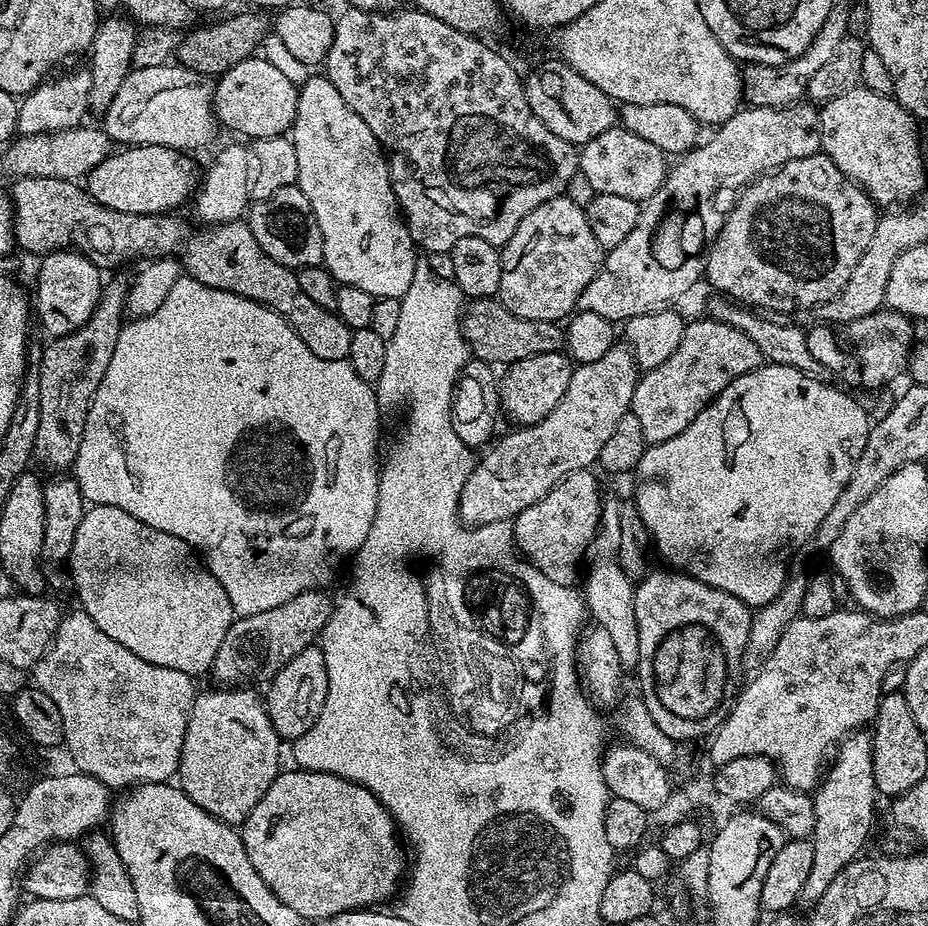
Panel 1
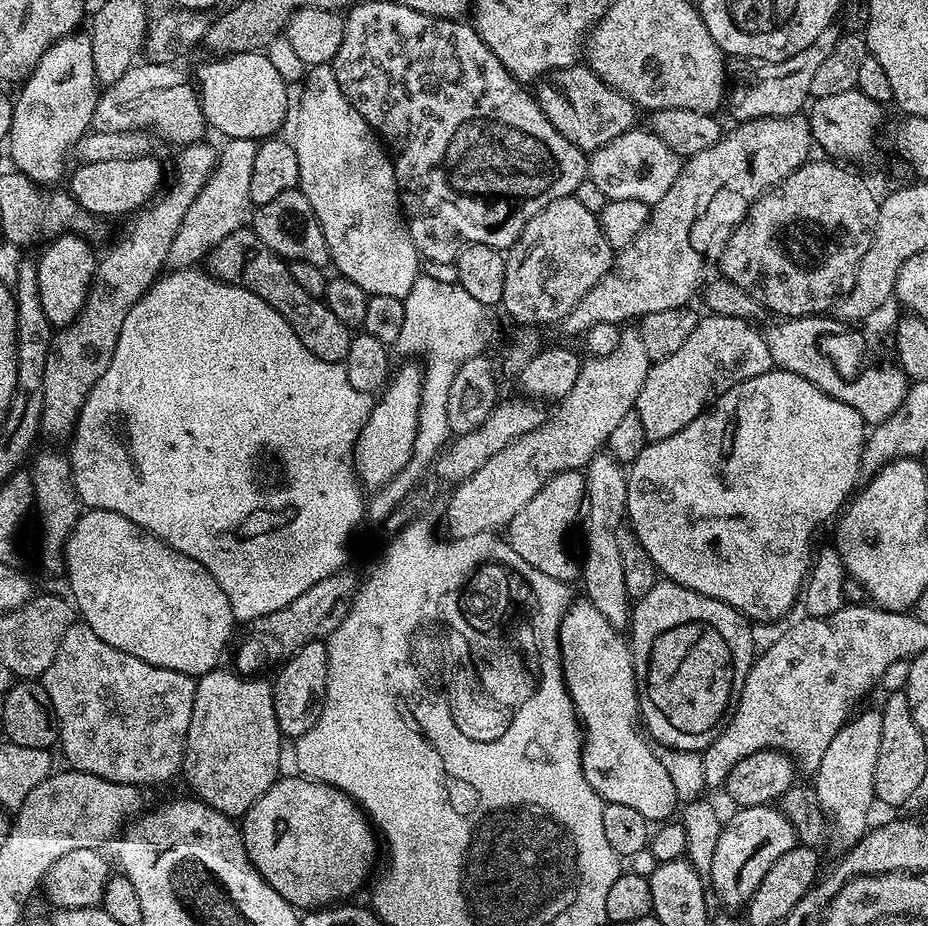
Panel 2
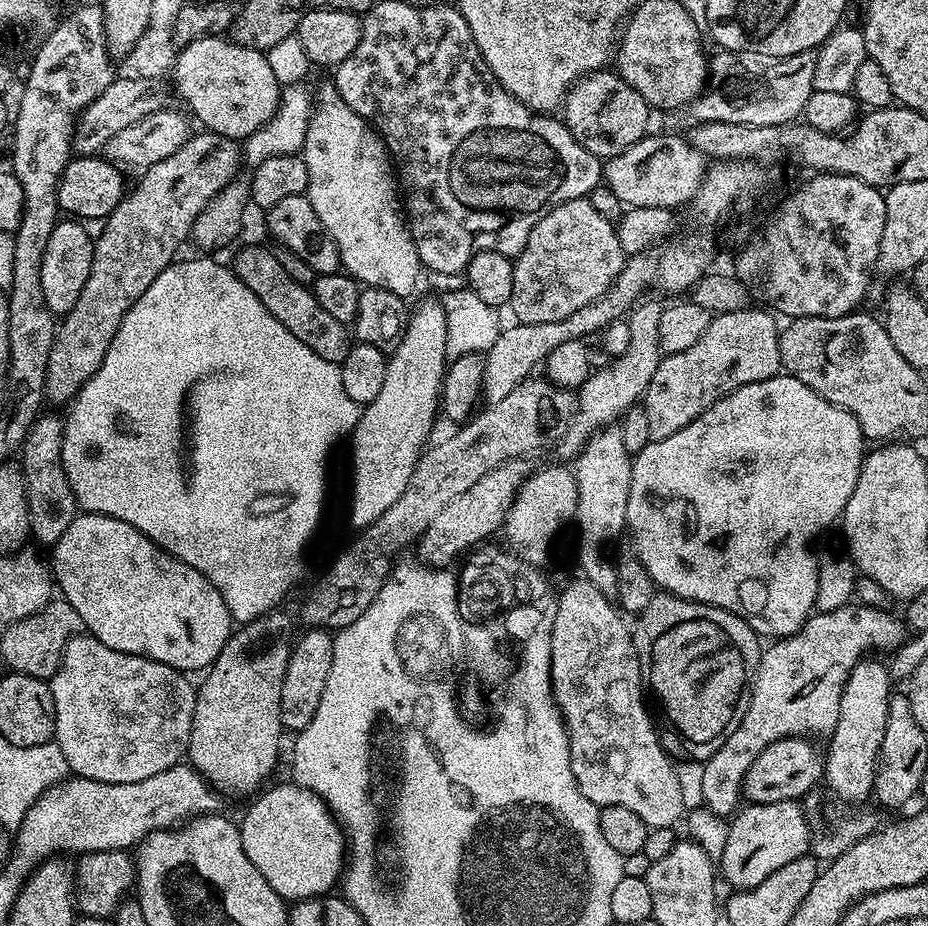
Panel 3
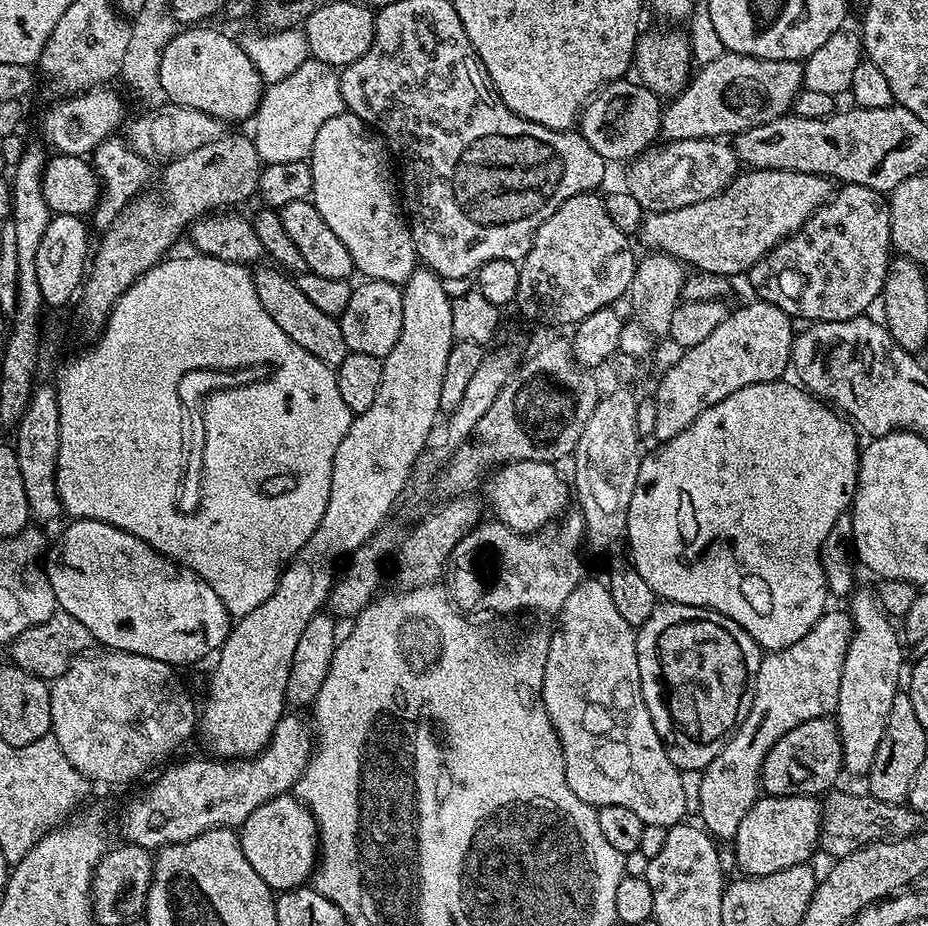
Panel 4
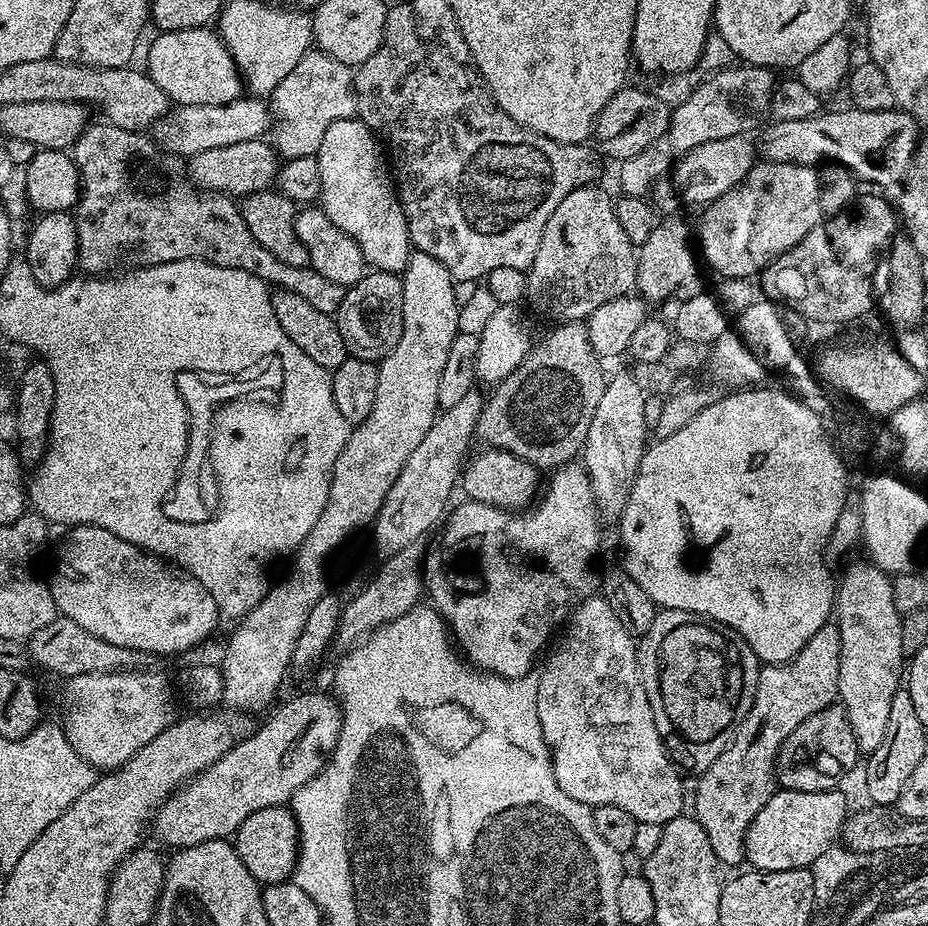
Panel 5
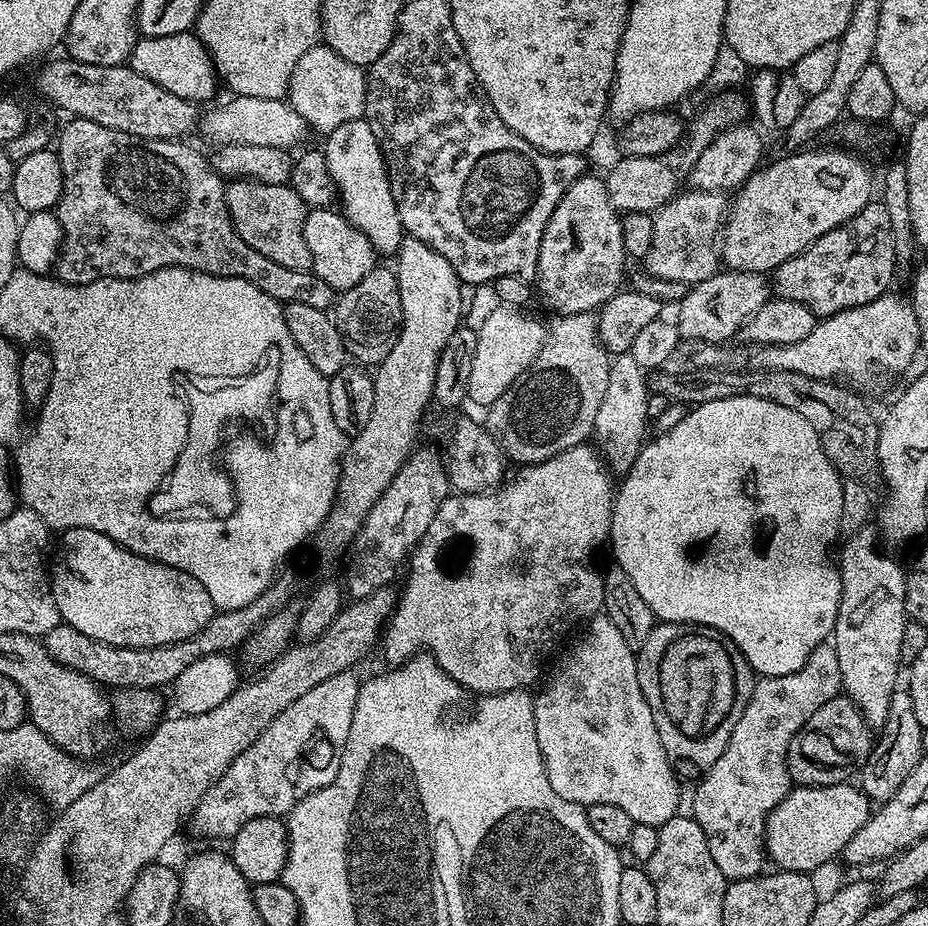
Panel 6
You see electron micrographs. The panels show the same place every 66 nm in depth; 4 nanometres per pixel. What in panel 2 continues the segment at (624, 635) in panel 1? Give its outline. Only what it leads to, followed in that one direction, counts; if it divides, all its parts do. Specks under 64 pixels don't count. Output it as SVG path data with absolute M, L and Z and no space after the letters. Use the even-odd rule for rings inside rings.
M601 454L588 463L584 481L586 482L586 507L582 513L583 595L615 628L624 630L630 624L630 601L626 594L626 574L622 574L622 554L618 533L621 531L620 523L623 525L626 520L628 478L625 469L614 457Z

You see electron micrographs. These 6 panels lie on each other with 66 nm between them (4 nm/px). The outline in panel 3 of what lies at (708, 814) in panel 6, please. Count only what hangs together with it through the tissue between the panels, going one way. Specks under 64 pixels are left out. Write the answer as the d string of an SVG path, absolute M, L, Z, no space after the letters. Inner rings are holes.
M855 602L838 610L816 612L793 636L777 639L761 651L740 719L724 737L719 750L703 761L705 809L709 808L716 816L731 817L742 800L743 776L771 743L788 737L817 738L823 732L832 733L838 722L842 690L857 662L875 653L872 652L875 648L895 650L905 643L905 621L890 613Z

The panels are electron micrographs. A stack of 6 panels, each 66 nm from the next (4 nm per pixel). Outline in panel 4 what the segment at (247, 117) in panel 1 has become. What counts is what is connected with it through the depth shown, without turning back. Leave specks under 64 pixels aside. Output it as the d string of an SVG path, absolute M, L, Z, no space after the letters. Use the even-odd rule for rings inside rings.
M188 26L176 32L162 52L161 90L166 92L171 103L202 110L202 114L216 116L225 122L244 120L247 116L248 119L255 117L260 100L264 97L266 87L264 79L258 74L254 62L250 62L243 43L239 39L231 40L226 33L219 32L216 28L206 27L210 26Z

